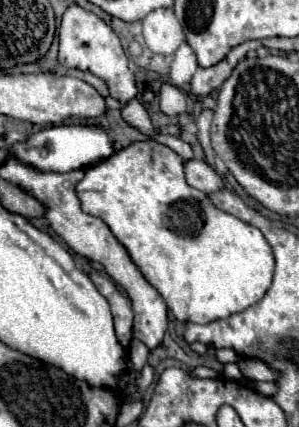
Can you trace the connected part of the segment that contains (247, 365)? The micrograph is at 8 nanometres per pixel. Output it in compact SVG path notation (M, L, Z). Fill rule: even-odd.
M240 357L238 359L240 363L240 369L242 369L242 375L246 379L252 379L252 381L276 381L280 377L280 373L272 371L264 361L260 359L248 359L248 357Z

